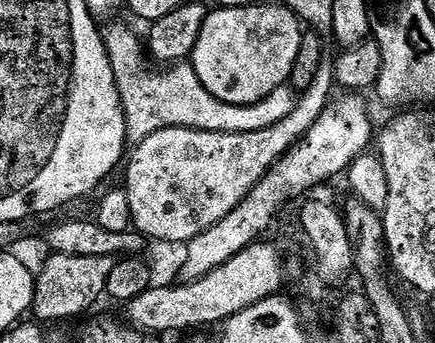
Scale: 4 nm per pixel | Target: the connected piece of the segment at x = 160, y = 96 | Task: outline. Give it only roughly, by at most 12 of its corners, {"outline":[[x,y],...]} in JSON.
{"outline":[[133,26],[101,30],[133,139],[183,129],[246,134],[298,107],[293,86],[225,105],[169,67],[129,68]]}

